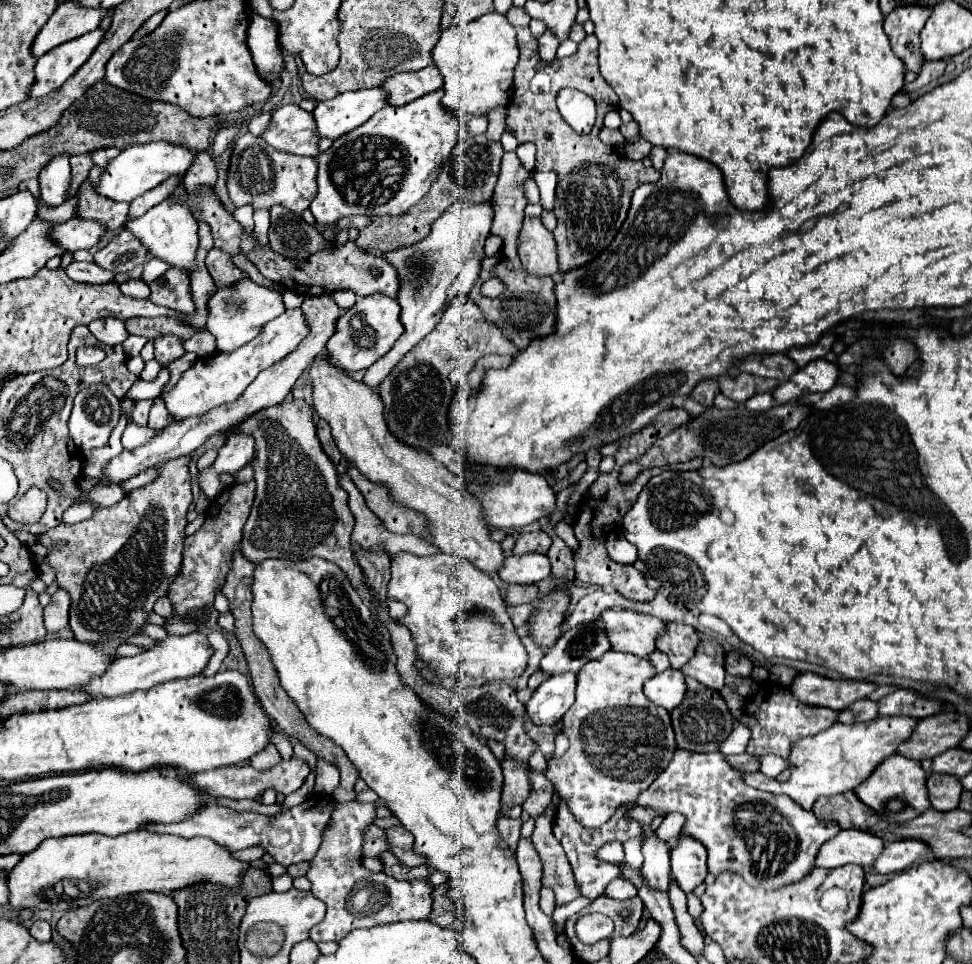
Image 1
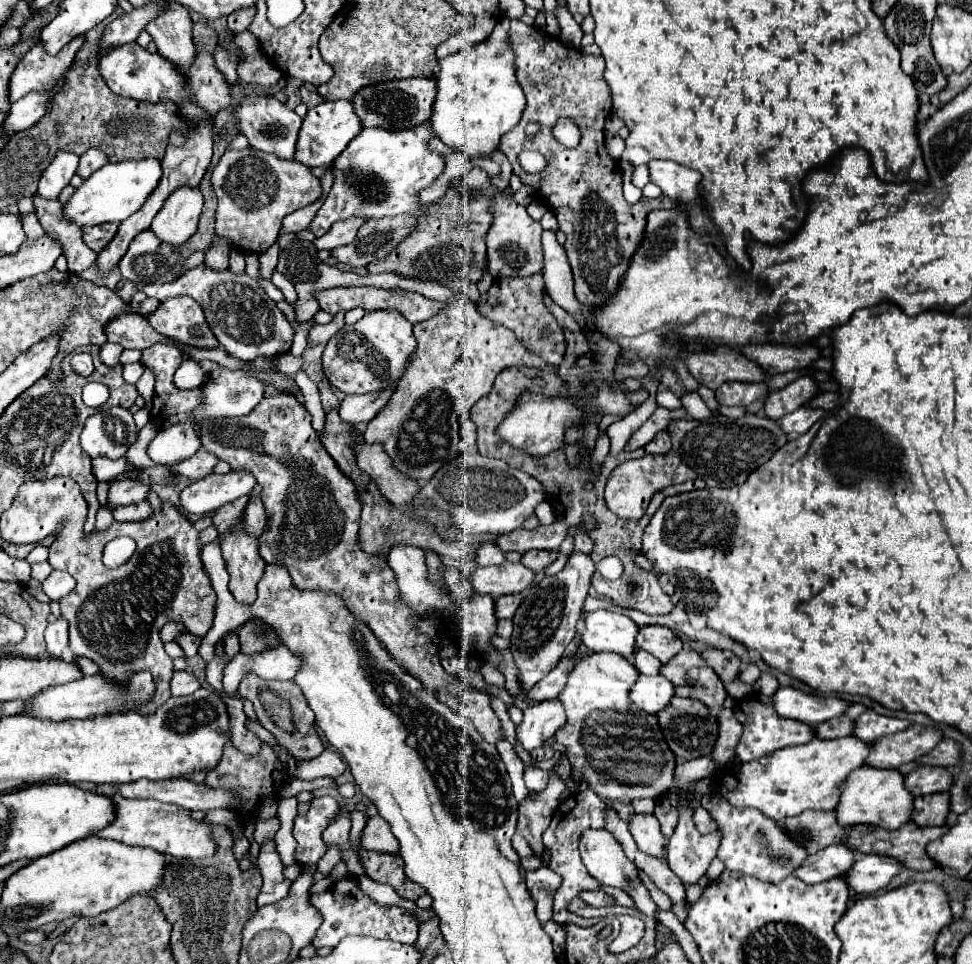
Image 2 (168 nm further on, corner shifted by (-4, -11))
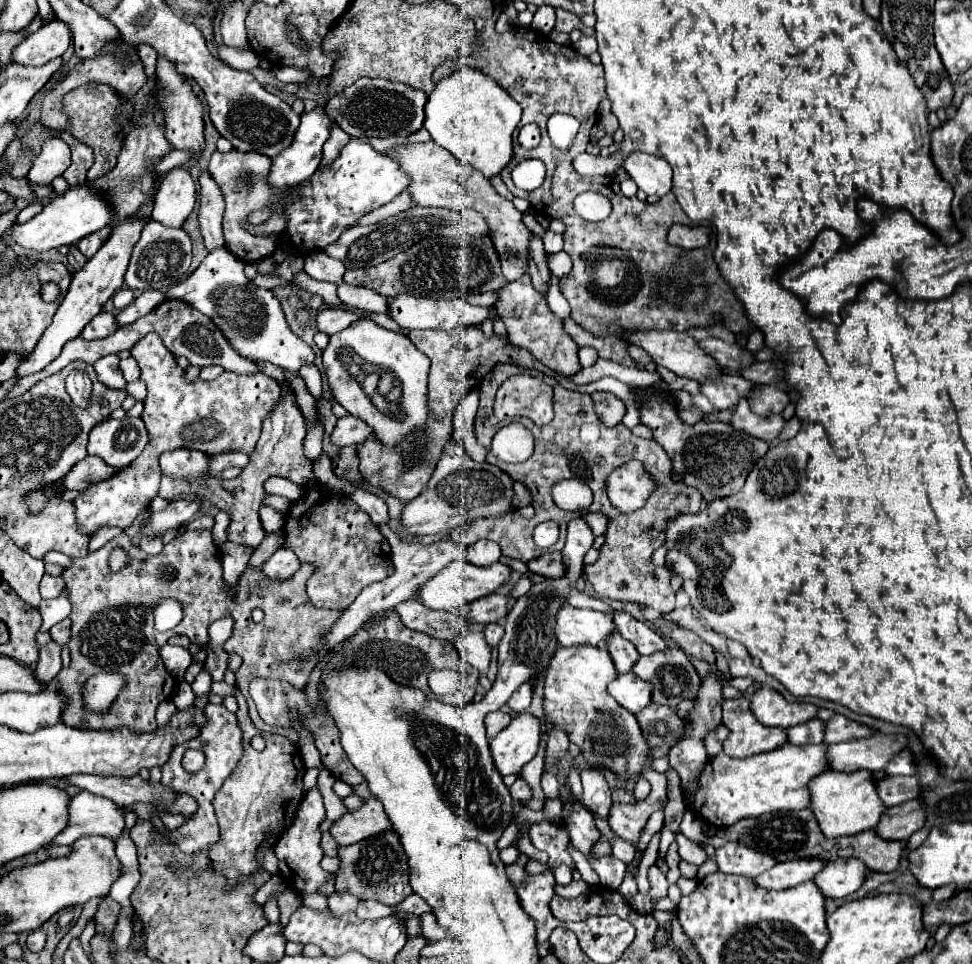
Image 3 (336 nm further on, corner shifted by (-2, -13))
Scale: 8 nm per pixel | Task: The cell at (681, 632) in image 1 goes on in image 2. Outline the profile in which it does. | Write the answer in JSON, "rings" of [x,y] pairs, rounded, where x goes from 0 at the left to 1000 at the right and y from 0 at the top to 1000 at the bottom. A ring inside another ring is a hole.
{"rings":[[[665,648],[658,650],[656,671],[677,682],[681,688],[691,686],[702,675],[702,663],[687,650],[679,648]]]}

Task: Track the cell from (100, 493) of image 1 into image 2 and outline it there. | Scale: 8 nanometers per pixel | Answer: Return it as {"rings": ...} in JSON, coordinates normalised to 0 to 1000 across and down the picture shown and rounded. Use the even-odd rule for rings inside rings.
{"rings":[[[150,520],[144,522],[136,522],[136,524],[126,524],[117,528],[117,538],[119,540],[142,540],[142,538],[150,538],[156,534],[156,528]]]}

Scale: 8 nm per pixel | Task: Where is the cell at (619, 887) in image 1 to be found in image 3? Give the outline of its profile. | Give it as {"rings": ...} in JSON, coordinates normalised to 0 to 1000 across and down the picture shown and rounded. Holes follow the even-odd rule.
{"rings":[[[572,897],[572,899],[568,899],[568,906],[570,906],[572,916],[576,916],[576,918],[584,918],[586,916],[588,901],[584,901],[584,897]]]}

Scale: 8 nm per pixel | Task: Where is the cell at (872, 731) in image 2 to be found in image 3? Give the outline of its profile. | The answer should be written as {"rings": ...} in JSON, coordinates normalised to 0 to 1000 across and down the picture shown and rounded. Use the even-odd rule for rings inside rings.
{"rings":[[[858,742],[856,746],[850,748],[850,760],[848,760],[848,771],[866,771],[874,767],[887,767],[891,762],[897,762],[899,758],[883,752],[868,742]]]}

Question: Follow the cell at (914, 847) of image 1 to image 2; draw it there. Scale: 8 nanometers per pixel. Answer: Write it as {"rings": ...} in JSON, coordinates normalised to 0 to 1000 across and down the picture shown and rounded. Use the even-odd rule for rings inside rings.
{"rings":[[[885,887],[883,895],[879,895],[879,899],[870,906],[870,912],[879,924],[899,926],[909,922],[928,901],[930,897],[920,889]]]}

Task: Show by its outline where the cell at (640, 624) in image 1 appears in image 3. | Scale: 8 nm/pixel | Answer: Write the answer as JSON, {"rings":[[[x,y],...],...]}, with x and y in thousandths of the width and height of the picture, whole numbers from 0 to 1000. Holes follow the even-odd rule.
{"rings":[[[578,628],[572,636],[572,665],[578,671],[588,671],[605,667],[611,671],[621,671],[621,665],[634,650],[630,648],[630,638],[607,632],[593,632],[588,628]]]}

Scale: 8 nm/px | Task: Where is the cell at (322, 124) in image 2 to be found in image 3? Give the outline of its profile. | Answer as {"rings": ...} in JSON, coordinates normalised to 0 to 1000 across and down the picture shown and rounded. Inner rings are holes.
{"rings":[[[325,111],[319,117],[311,117],[311,128],[302,140],[302,146],[296,155],[292,155],[288,161],[280,165],[278,177],[276,177],[276,192],[290,196],[296,192],[307,192],[309,188],[315,188],[329,171],[331,165],[331,150],[340,142],[340,130],[344,126],[333,117],[333,111]]]}

